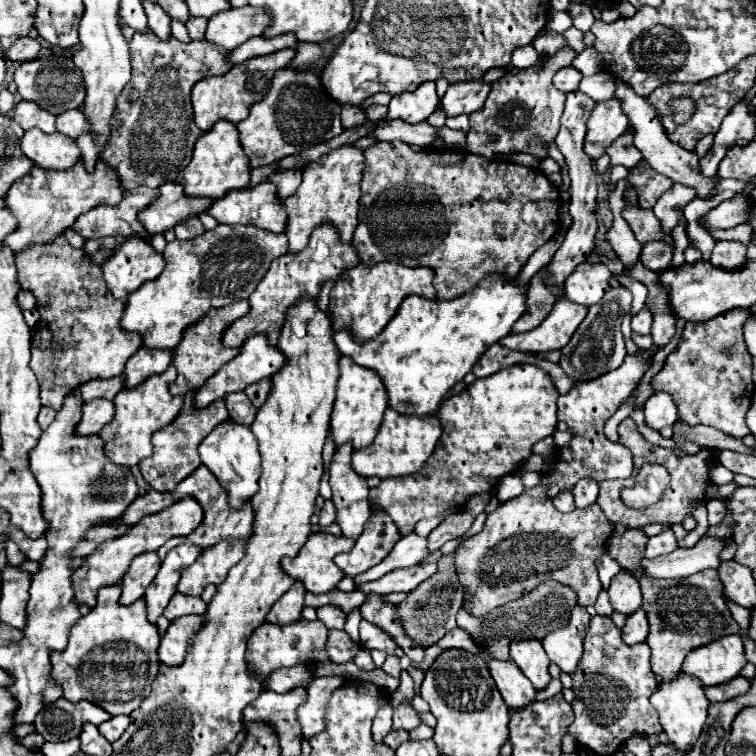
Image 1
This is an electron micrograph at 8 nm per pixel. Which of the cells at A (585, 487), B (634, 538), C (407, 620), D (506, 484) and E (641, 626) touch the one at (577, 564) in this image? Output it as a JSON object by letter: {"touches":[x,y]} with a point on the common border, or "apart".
{"A":{"touches":[585,507]},"B":{"touches":[606,542]},"C":{"touches":[457,575]},"D":{"touches":[512,498]},"E":"apart"}

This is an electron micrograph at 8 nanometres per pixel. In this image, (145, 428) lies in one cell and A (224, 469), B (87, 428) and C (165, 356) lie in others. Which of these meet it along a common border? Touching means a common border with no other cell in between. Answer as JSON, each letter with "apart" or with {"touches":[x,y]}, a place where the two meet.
{"A":"apart","B":{"touches":[112,417]},"C":{"touches":[148,377]}}

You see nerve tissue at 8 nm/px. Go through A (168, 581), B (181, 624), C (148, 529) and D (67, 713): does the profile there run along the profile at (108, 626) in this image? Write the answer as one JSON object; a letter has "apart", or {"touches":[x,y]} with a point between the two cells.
{"A":{"touches":[146,612]},"B":{"touches":[158,648]},"C":{"touches":[103,587]},"D":{"touches":[89,701]}}

